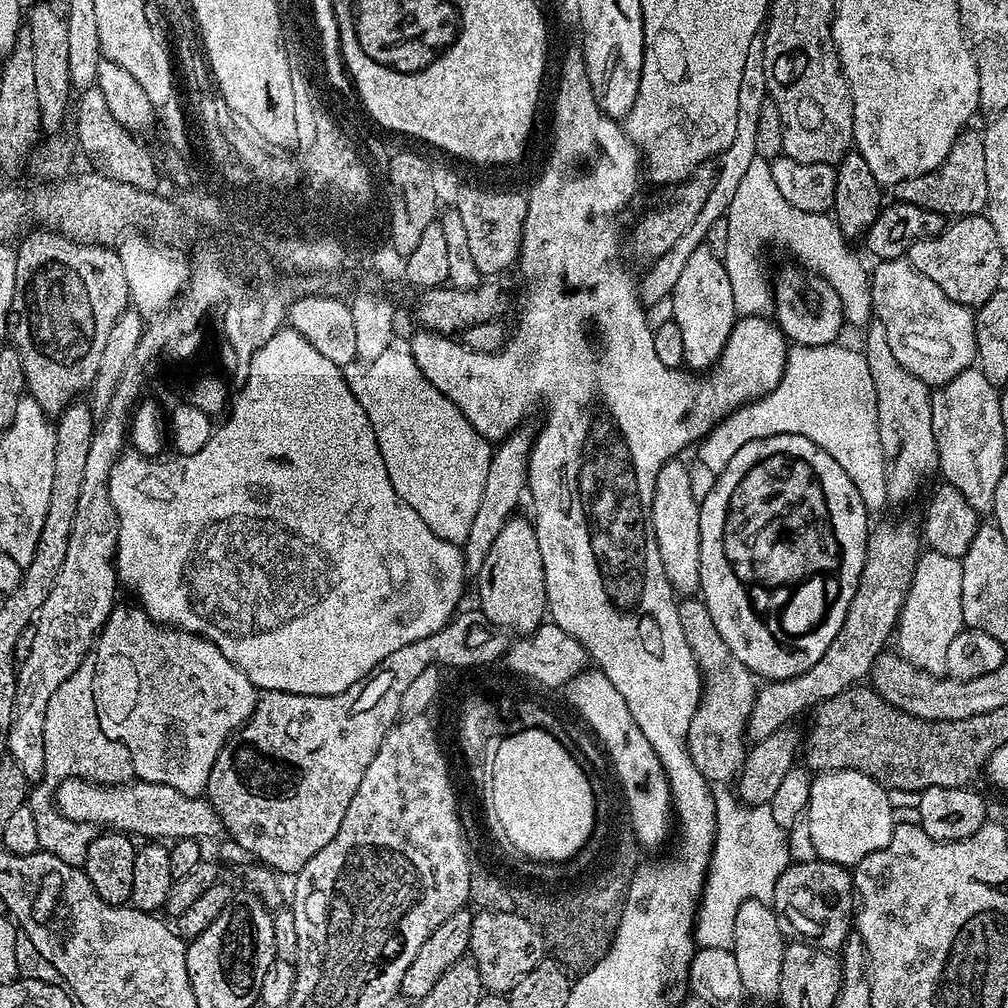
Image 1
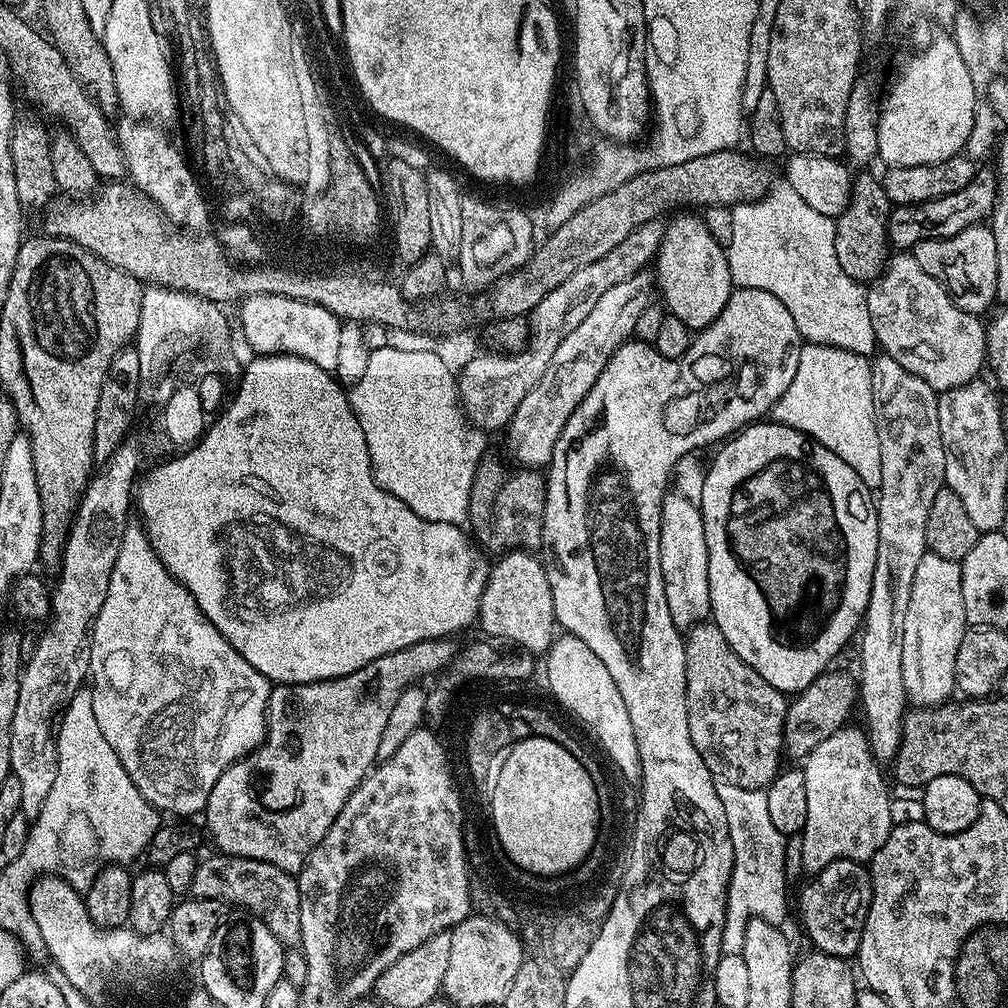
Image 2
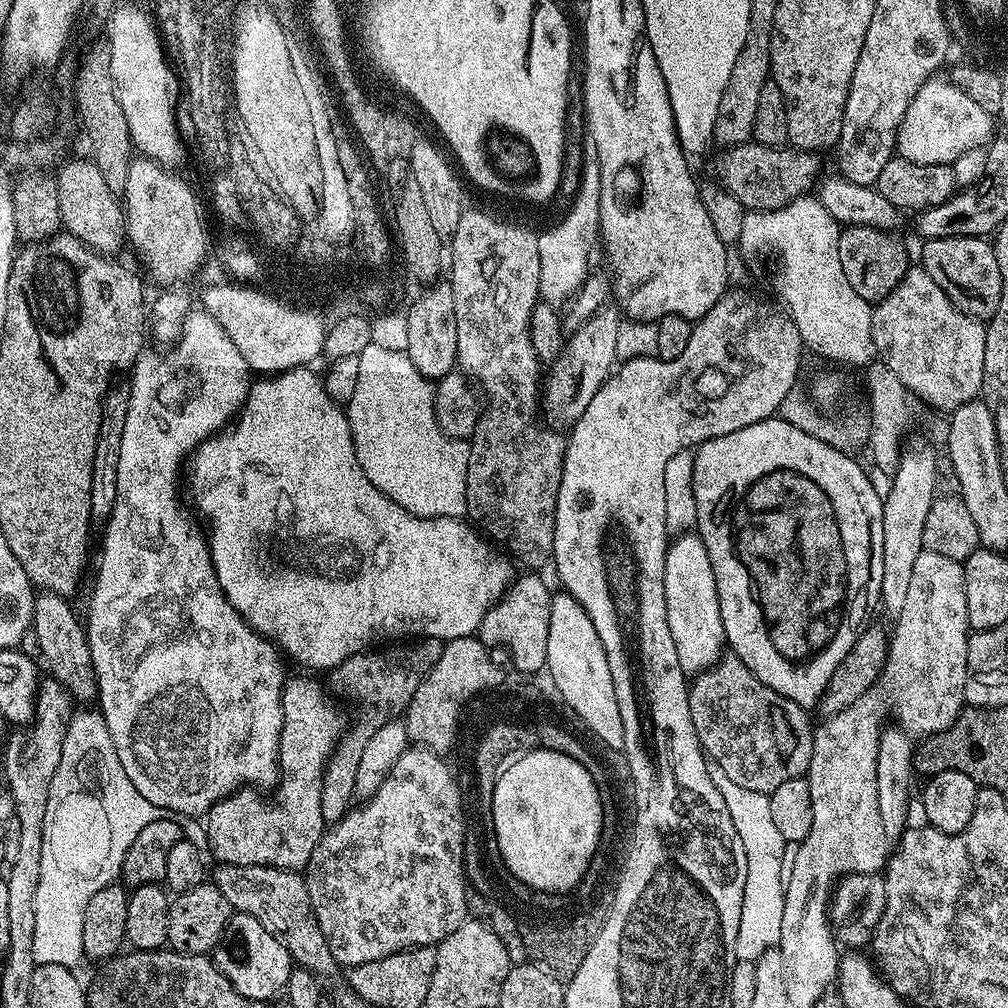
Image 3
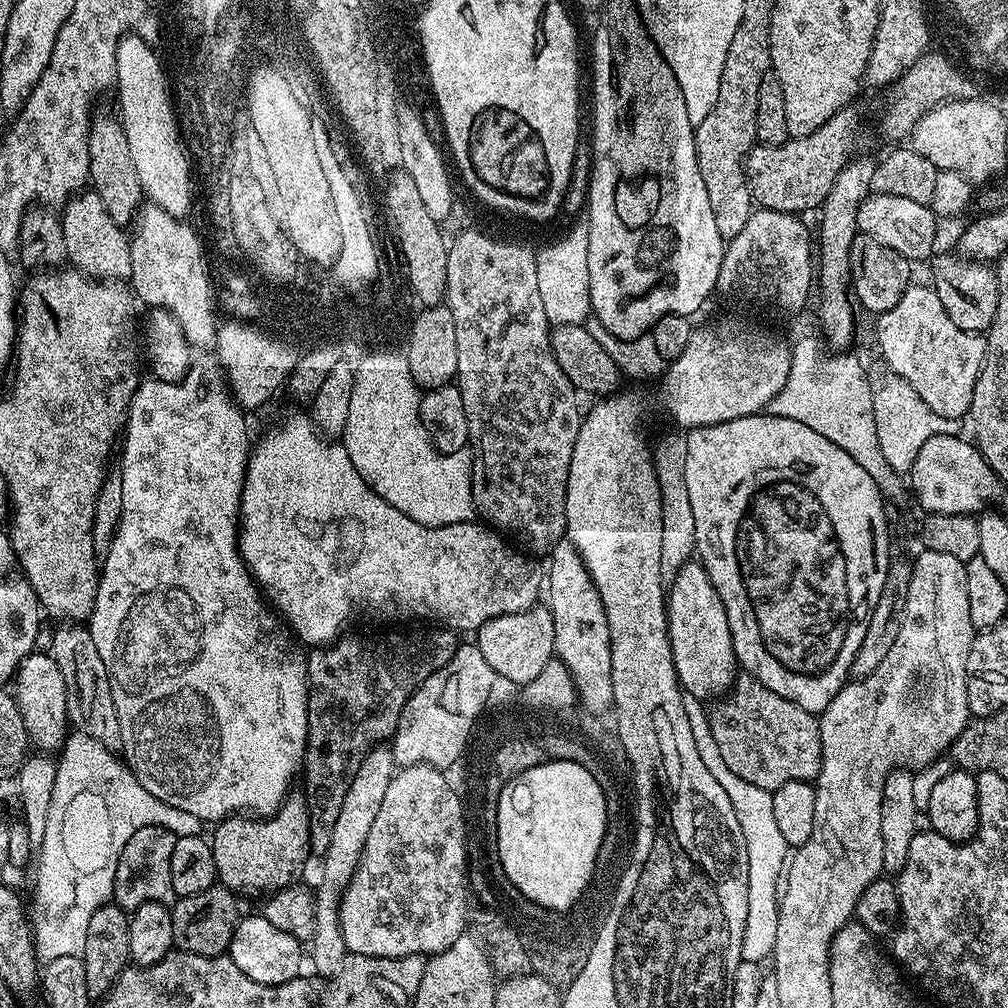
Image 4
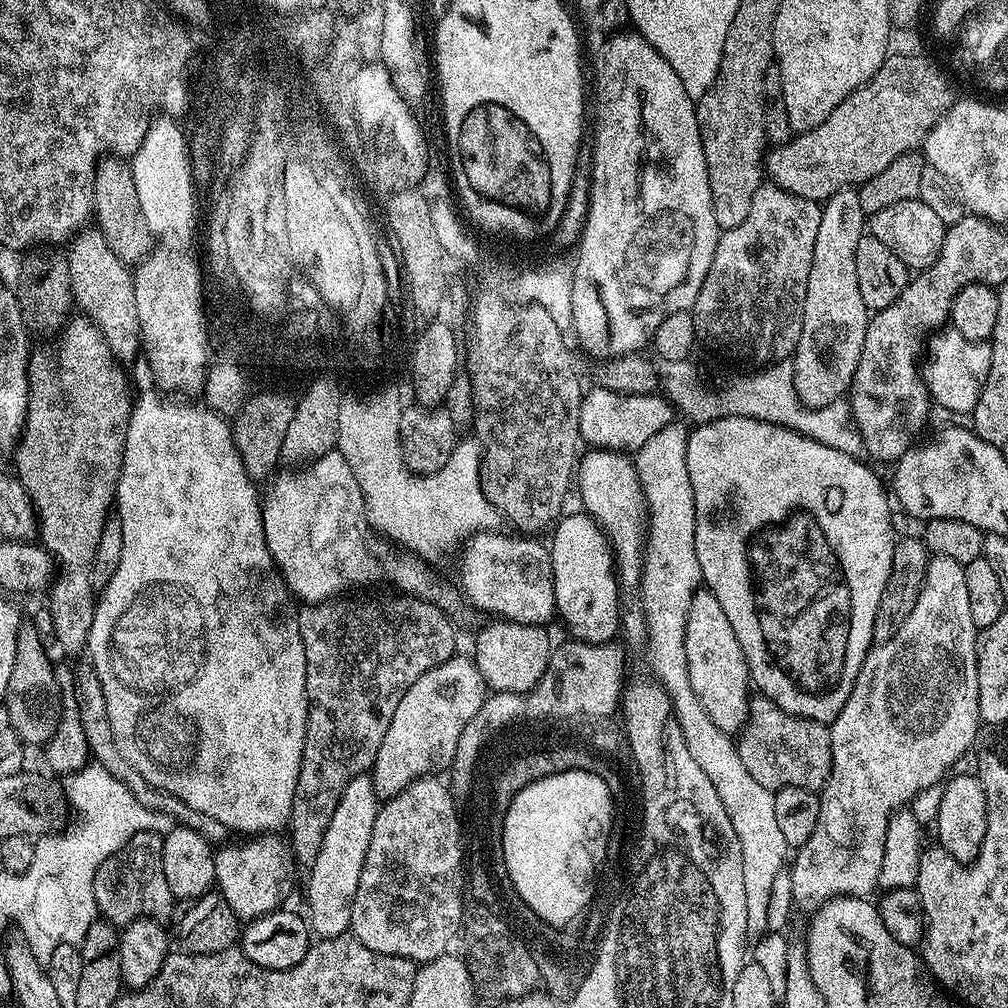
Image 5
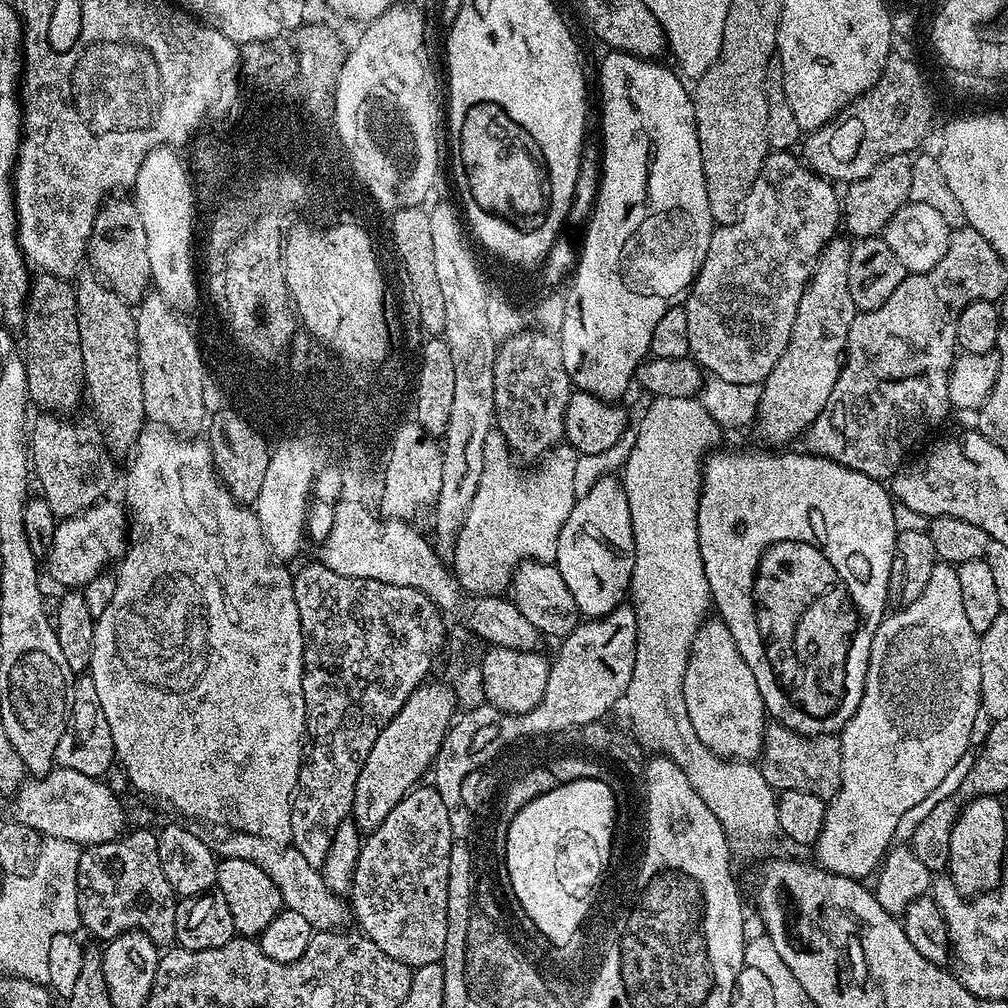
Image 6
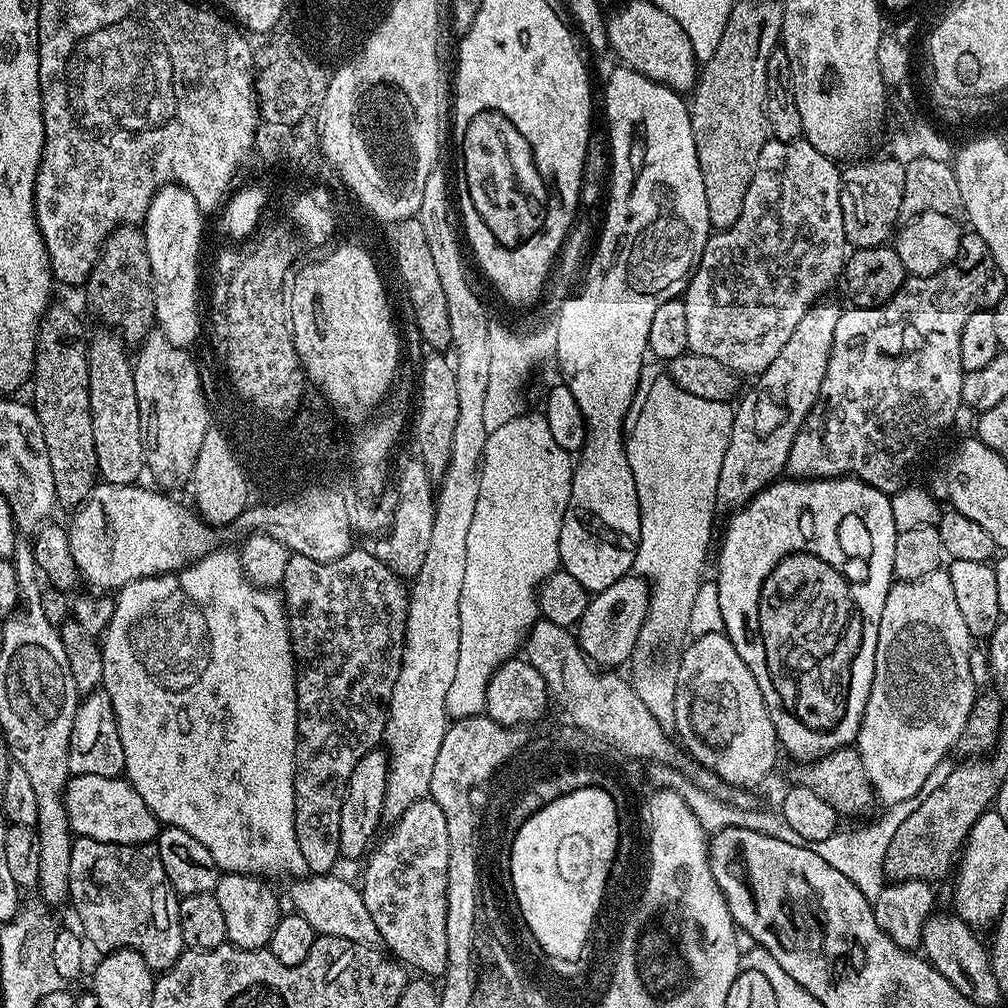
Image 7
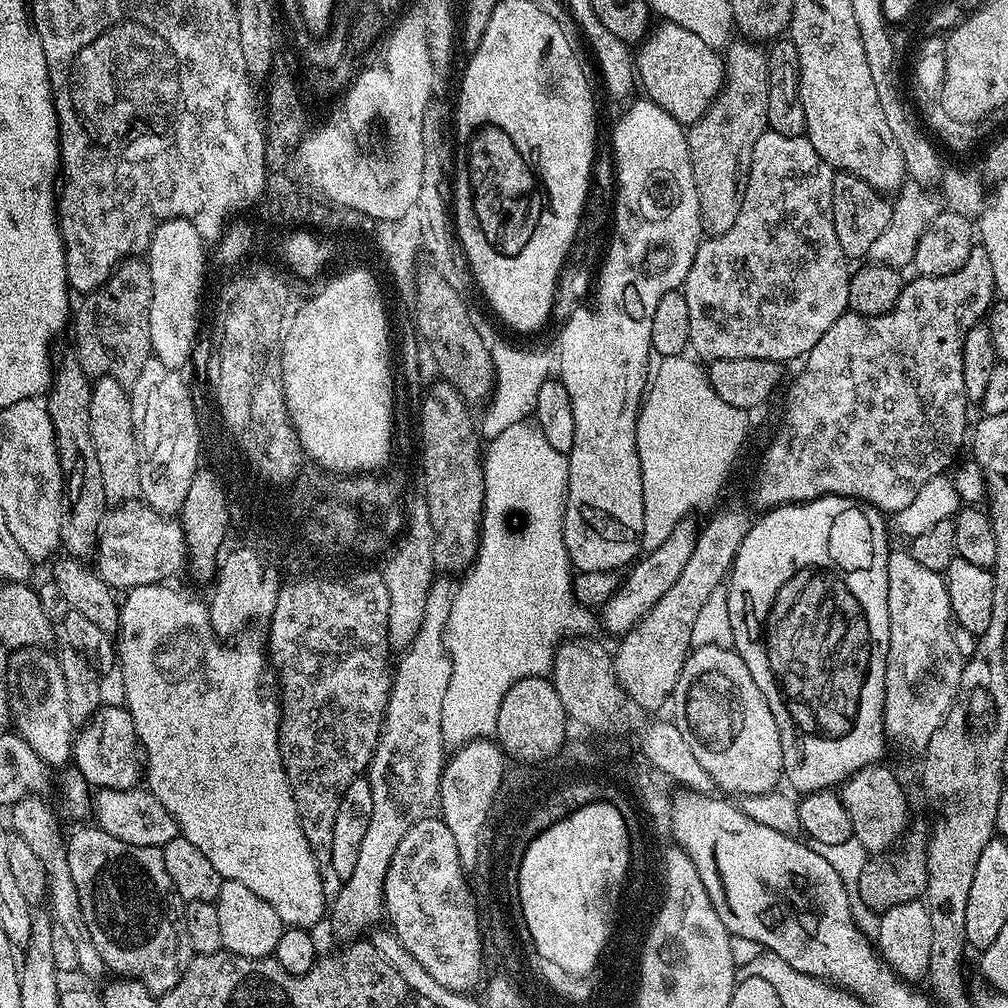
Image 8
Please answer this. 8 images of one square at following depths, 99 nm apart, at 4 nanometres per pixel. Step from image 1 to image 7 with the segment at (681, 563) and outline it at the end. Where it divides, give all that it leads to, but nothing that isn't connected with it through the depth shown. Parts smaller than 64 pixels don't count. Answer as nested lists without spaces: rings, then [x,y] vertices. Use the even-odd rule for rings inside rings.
[[[723,632],[698,636],[691,642],[693,644],[689,643],[678,657],[680,665],[674,694],[674,732],[680,735],[683,747],[701,769],[708,769],[737,789],[752,790],[755,784],[762,783],[771,774],[778,753],[774,722],[770,722],[762,690],[758,690],[758,682],[754,682],[750,666],[742,662],[742,654],[734,650],[730,638]]]

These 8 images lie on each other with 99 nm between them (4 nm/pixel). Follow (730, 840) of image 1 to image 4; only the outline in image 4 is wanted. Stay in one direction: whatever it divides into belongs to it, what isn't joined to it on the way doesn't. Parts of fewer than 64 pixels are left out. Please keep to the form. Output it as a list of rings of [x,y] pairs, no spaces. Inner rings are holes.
[[[685,695],[684,709],[686,718],[690,718],[690,730],[694,734],[694,746],[698,746],[698,754],[706,770],[718,781],[718,786],[726,790],[730,797],[730,806],[734,806],[734,814],[738,818],[738,826],[742,826],[742,838],[746,838],[746,926],[742,930],[742,950],[740,959],[763,965],[771,957],[774,941],[778,939],[778,910],[780,897],[777,895],[777,877],[782,866],[790,856],[790,845],[782,838],[774,819],[774,802],[772,793],[754,786],[754,782],[746,782],[722,758],[718,751],[718,742],[714,742],[714,734],[708,725],[708,713],[705,705],[697,696]]]

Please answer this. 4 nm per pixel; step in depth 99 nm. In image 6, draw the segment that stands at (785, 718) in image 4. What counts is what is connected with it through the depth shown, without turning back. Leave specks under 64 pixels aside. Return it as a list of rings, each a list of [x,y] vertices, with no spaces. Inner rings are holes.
[[[775,722],[764,729],[764,749],[758,757],[762,778],[770,787],[785,792],[802,790],[827,802],[840,788],[840,749],[835,735],[803,736]]]

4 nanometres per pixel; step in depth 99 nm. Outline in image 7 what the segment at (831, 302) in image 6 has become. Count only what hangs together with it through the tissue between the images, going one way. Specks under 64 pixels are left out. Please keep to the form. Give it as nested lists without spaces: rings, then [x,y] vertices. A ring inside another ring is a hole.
[[[818,302],[794,326],[794,334],[782,346],[782,354],[770,362],[765,372],[755,377],[752,389],[739,397],[740,405],[734,408],[734,426],[730,430],[730,446],[726,446],[726,458],[722,458],[722,470],[718,473],[717,501],[722,502],[728,510],[740,510],[748,501],[753,500],[763,488],[768,487],[787,469],[790,446],[794,446],[794,438],[798,438],[798,430],[812,413],[812,407],[820,398],[820,387],[826,374],[826,366],[830,358],[830,350],[834,342],[834,326],[838,326],[841,305]]]

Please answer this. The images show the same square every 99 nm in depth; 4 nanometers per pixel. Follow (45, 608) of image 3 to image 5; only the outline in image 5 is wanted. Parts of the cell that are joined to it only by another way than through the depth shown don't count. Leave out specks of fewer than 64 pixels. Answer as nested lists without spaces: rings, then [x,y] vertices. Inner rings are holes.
[[[84,662],[77,666],[76,688],[80,691],[80,701],[78,701],[80,720],[88,735],[91,759],[95,763],[106,766],[106,770],[110,770],[110,774],[114,774],[114,778],[118,778],[118,782],[122,782],[122,786],[126,786],[126,790],[130,790],[130,794],[134,794],[134,798],[138,798],[138,802],[142,802],[142,806],[146,806],[150,810],[158,810],[160,814],[170,814],[177,825],[202,834],[202,838],[206,838],[208,843],[213,846],[223,845],[229,839],[230,829],[222,823],[219,816],[211,816],[202,810],[194,810],[194,806],[186,806],[186,802],[182,802],[182,798],[178,798],[172,792],[146,782],[146,778],[142,778],[142,774],[138,774],[138,770],[134,770],[134,766],[128,760],[128,755],[122,750],[118,750],[118,742],[114,742],[114,734],[110,730],[110,718],[106,714],[106,698],[102,694],[102,682],[98,682],[98,674],[91,663]]]

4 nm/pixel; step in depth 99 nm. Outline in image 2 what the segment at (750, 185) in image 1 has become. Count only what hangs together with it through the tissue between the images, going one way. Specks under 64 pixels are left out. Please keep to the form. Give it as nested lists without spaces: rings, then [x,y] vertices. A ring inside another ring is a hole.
[[[777,180],[769,183],[768,191],[761,199],[732,208],[733,237],[726,251],[733,285],[774,294],[793,315],[794,326],[798,326],[801,337],[807,343],[830,345],[871,357],[878,345],[870,319],[867,289],[863,283],[851,279],[838,263],[834,245],[835,219],[811,209],[787,180]]]

